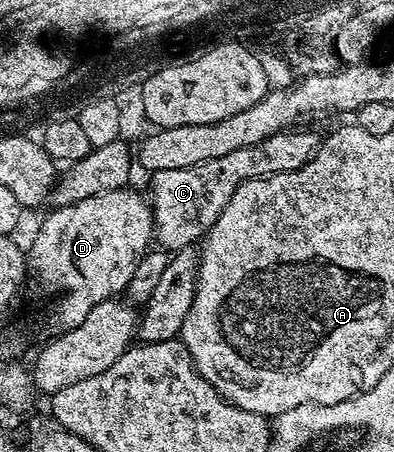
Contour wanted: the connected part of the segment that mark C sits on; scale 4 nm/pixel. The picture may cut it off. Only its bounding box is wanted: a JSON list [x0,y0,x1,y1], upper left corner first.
[147,129,322,253]

